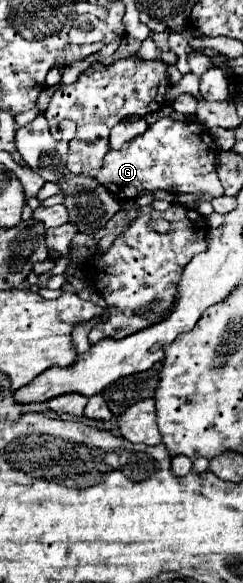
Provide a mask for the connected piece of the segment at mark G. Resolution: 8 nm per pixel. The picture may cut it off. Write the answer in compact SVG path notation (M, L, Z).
M165 117L153 123L141 137L123 143L121 149L109 149L97 181L119 201L137 199L143 191L207 193L217 197L223 195L223 185L217 177L217 153L217 145L205 125Z

